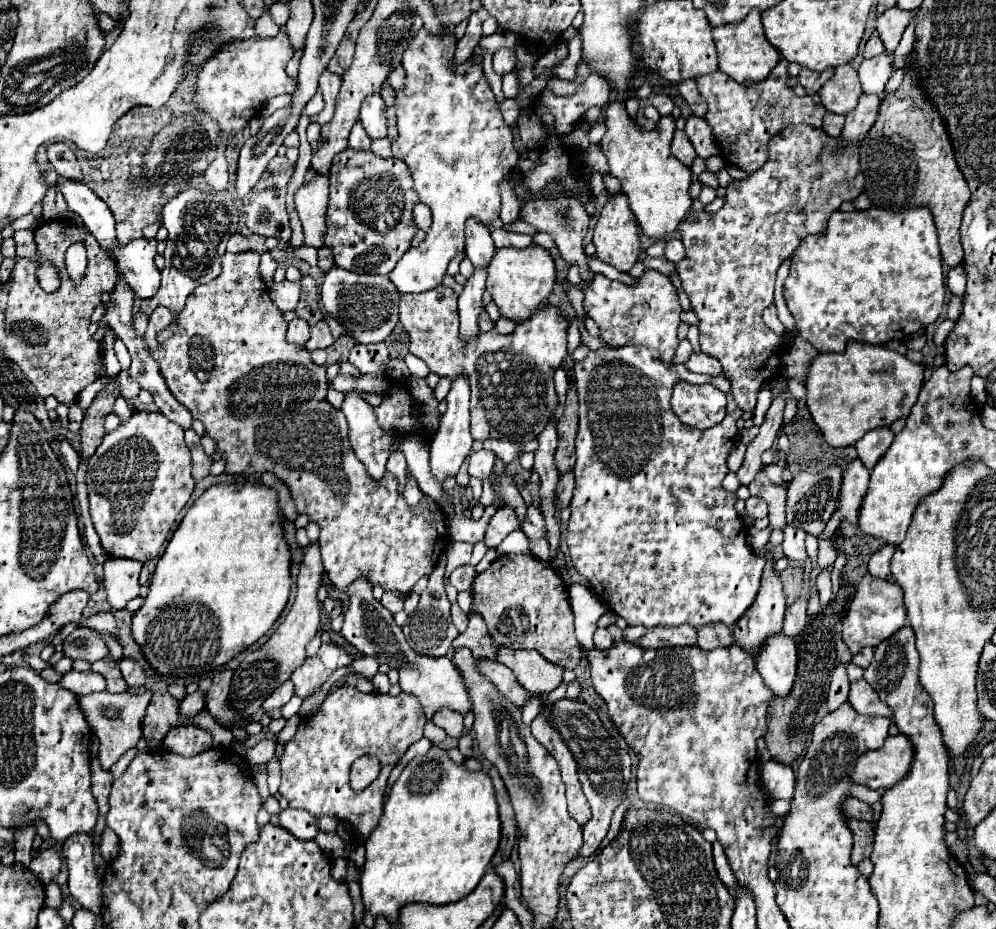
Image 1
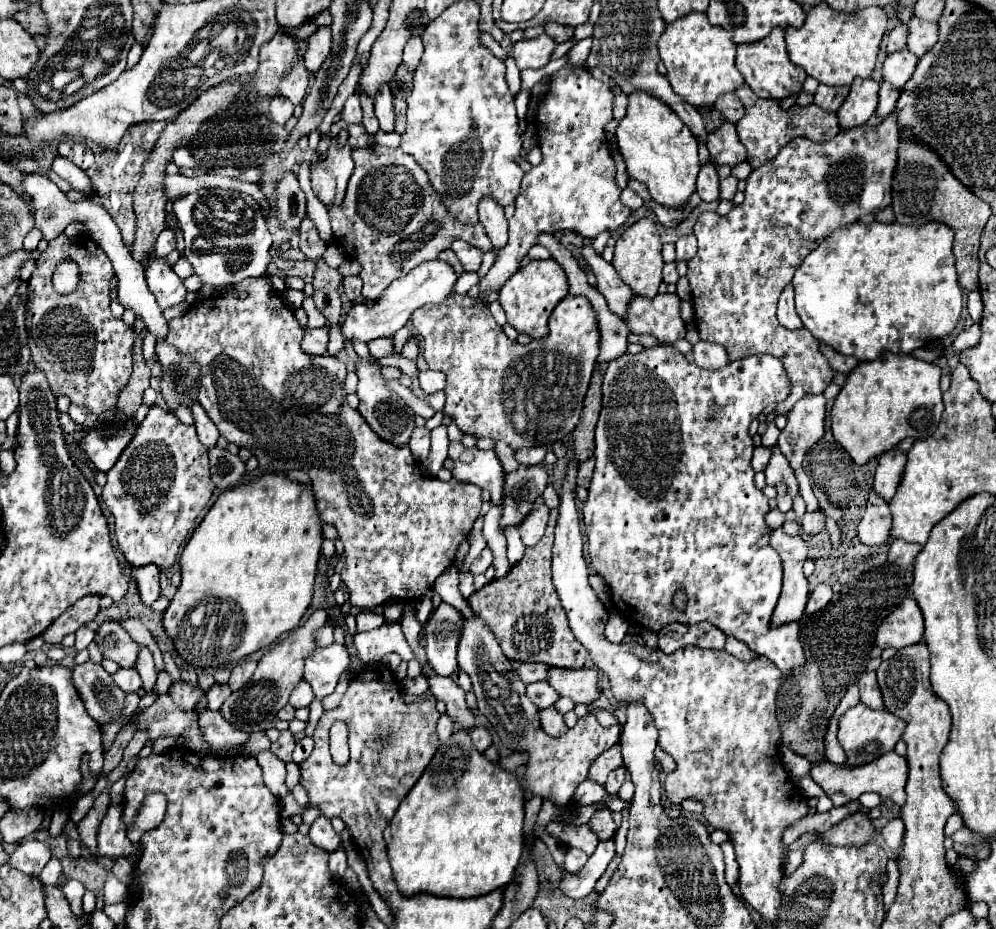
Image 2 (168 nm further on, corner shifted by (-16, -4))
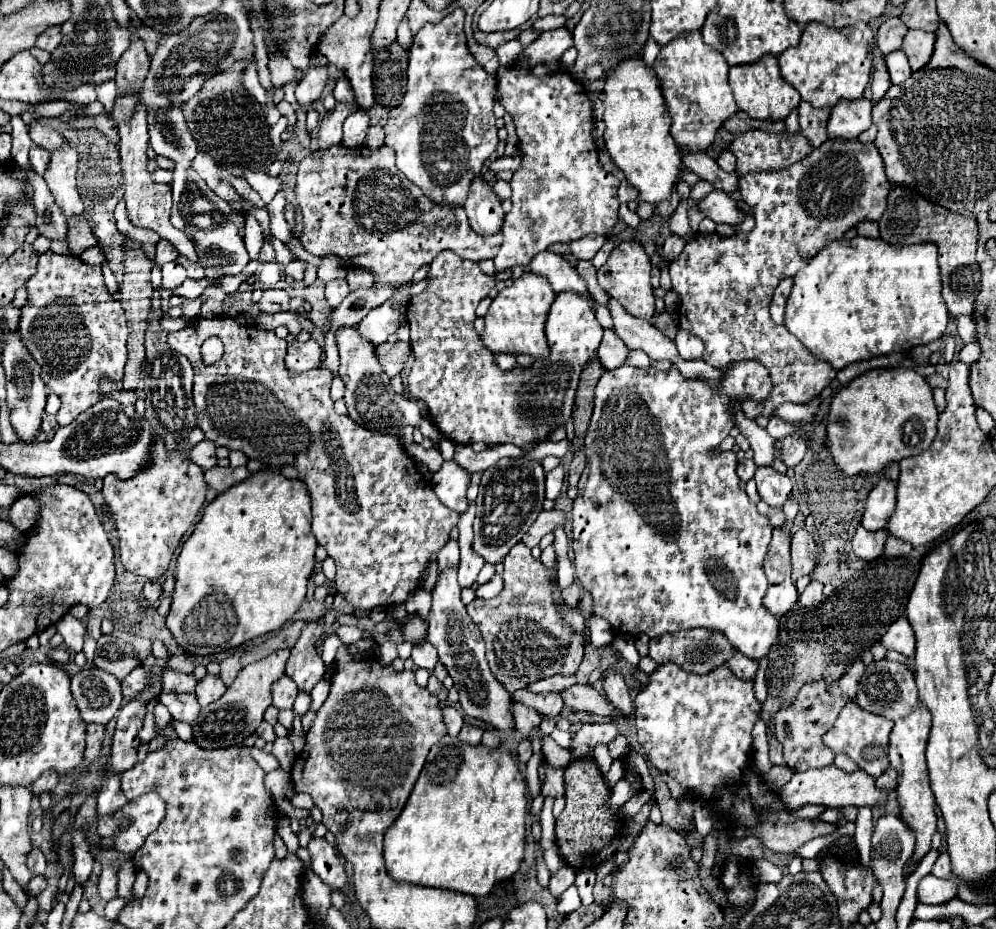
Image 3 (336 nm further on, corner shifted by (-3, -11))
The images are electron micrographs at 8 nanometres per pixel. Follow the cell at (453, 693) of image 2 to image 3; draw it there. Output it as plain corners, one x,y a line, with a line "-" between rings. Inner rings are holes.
431,675
431,677
429,677
427,689
429,689
437,699
441,699
441,701
443,701
443,699
447,699
447,689
443,687
443,683
441,683
435,675

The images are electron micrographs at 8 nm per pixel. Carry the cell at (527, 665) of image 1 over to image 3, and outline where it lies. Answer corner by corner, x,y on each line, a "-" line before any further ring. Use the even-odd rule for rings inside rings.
573,685
567,691
563,691
563,701
565,705
573,707
575,711
587,711
587,713
595,713
601,717
623,717
623,713
619,713
619,709
615,709
597,689
593,689
591,685

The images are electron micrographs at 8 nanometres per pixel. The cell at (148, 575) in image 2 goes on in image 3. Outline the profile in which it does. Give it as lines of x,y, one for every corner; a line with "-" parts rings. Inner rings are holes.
149,581
149,583
145,583
145,589
143,589
143,595
145,595
145,599
149,601
149,603
155,603
159,597
161,597
161,583
159,581

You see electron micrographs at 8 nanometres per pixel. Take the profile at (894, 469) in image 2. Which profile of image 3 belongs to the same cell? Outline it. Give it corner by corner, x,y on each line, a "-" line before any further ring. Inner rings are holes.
881,479
881,483
871,489
871,493
867,495
865,501
865,515
863,515
863,527
871,533
875,531
885,531
887,529
887,521
891,517
891,513
895,511
895,483

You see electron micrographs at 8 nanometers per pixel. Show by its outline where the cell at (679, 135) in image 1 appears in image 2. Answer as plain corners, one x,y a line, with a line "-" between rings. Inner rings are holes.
708,160
706,164
700,166
700,174
698,174
698,194
704,202
714,202
718,200
718,174
716,174
716,166

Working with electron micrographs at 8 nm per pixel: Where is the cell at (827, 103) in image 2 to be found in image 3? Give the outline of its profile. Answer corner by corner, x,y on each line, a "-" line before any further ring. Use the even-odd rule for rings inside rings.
805,101
799,105
799,125
811,145
819,147
827,141
827,121
831,109
811,109

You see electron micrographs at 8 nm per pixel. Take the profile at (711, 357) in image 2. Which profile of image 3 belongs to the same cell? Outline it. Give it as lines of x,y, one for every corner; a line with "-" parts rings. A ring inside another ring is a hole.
679,329
675,337
675,345
683,359
701,359
703,355
703,341
685,329

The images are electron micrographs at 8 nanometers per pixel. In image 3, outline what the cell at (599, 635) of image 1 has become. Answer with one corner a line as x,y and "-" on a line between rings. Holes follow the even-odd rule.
593,615
589,619
589,641
593,647
601,649
605,645
609,645
613,641
613,633
611,633
611,625
603,619
603,617
597,617

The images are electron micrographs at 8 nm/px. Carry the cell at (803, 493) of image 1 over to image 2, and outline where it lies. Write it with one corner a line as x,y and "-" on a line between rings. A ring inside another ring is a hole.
816,510
816,512
806,512
804,518
802,518
802,530
806,534
818,534
826,528
826,516
822,510

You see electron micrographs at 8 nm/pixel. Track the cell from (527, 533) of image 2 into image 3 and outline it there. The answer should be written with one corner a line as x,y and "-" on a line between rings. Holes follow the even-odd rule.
557,509
543,511
543,513
539,513
537,521
531,525
531,529
527,531
527,535
523,537
523,543
531,549
531,547
539,545
539,541
543,539
543,535
555,531
557,527
565,527
565,523
567,523
567,515
563,511
557,511

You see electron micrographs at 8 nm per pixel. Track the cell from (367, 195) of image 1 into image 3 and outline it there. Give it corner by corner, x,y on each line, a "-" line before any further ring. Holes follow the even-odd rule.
331,145
325,151
313,151
299,163
295,197
305,221
305,231
299,239
301,245
315,257
337,255
351,267
371,271
375,275
375,289
411,283
413,273
421,265
431,265
431,261
441,251
449,249
463,259
481,261
493,259
503,243
501,231
487,237
475,233
467,223
467,215
461,205
431,201
417,185
413,185
407,177
403,177
403,173
399,173
399,169
395,167
395,151
387,145
375,151
367,147
347,149
343,145

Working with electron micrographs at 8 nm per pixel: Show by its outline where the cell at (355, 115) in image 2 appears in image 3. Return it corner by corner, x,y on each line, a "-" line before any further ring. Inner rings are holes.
353,113
351,117
347,117
345,125
343,125
343,145
349,147
349,149
355,149
355,147
361,147
363,141
365,141
365,135
371,127
371,121
369,121
369,115
367,113

